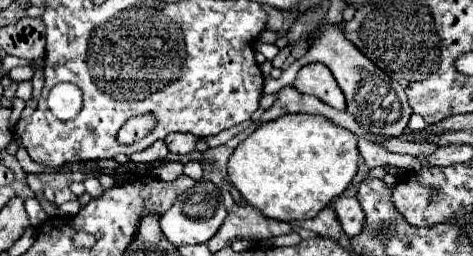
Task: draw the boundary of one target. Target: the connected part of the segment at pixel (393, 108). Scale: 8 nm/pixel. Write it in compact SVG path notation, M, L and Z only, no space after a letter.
M319 24L317 26L319 36L309 46L307 54L296 60L282 75L275 79L272 76L264 78L263 93L276 94L281 88L293 84L298 71L311 62L325 64L331 74L335 76L339 88L343 90L347 98L347 112L371 134L377 136L401 136L401 132L407 128L407 122L411 118L411 108L405 96L405 90L399 82L393 82L389 74L385 74L377 64L373 64L359 48L345 38L345 32L339 24Z

